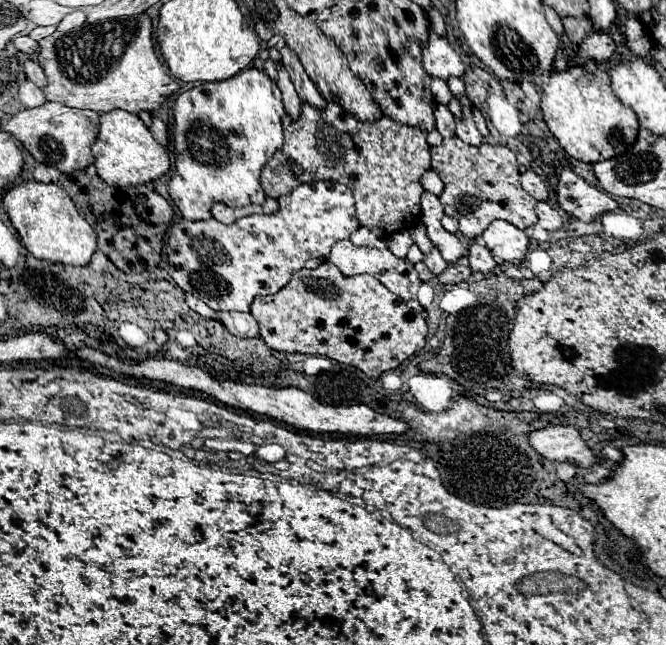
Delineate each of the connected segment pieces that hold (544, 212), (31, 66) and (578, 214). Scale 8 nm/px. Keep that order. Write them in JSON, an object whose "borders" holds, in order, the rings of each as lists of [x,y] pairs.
{"borders":[[[[537,202],[535,212],[537,212],[537,218],[539,218],[539,224],[545,230],[553,232],[553,230],[559,230],[563,226],[563,220],[561,220],[559,212],[555,208],[551,208],[547,202]]],[[[27,60],[25,62],[25,74],[27,74],[27,80],[31,80],[33,84],[37,84],[39,88],[43,88],[47,84],[47,78],[43,74],[43,68],[37,62],[33,62],[33,60]]],[[[563,170],[559,176],[559,188],[557,188],[557,200],[559,206],[573,218],[583,222],[593,222],[605,212],[611,212],[617,208],[617,202],[611,194],[595,188],[581,176],[577,176],[573,170]]]]}

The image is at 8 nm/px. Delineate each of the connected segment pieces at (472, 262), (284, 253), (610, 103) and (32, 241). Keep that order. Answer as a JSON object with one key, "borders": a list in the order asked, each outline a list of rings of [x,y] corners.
{"borders":[[[[473,242],[469,248],[469,268],[473,272],[483,272],[489,274],[493,272],[493,268],[497,266],[493,254],[487,250],[487,246],[483,246],[481,242]]],[[[311,182],[297,186],[291,194],[285,194],[279,198],[279,212],[275,214],[253,214],[235,220],[233,224],[221,224],[215,218],[211,220],[199,220],[189,222],[181,220],[169,228],[169,244],[167,244],[167,256],[169,256],[169,276],[175,280],[175,284],[187,292],[195,294],[199,300],[203,300],[209,308],[221,312],[221,310],[239,310],[249,312],[251,302],[257,296],[277,294],[293,276],[293,272],[301,268],[317,268],[327,258],[335,242],[349,238],[357,228],[357,216],[355,216],[355,200],[351,190],[341,182]]],[[[571,66],[563,72],[551,74],[549,82],[541,88],[541,112],[563,150],[589,164],[623,154],[631,144],[635,144],[639,130],[635,112],[623,106],[611,86],[603,84],[585,66]]],[[[35,180],[21,182],[19,186],[13,186],[5,192],[3,206],[9,214],[11,224],[17,228],[25,248],[39,260],[85,266],[97,250],[95,230],[77,212],[67,192],[57,184],[43,184]]]]}

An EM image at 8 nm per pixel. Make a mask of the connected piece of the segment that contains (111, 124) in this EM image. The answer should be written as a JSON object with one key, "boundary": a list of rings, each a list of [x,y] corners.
{"boundary":[[[111,110],[107,114],[101,114],[101,128],[93,144],[93,156],[99,178],[105,180],[109,186],[149,184],[167,174],[171,168],[167,150],[157,144],[139,116],[125,110]]]}

